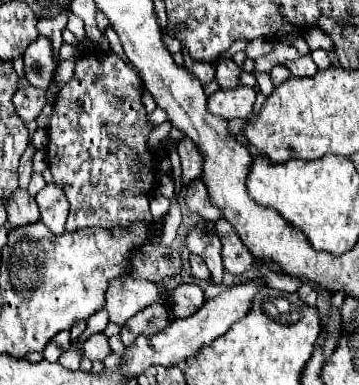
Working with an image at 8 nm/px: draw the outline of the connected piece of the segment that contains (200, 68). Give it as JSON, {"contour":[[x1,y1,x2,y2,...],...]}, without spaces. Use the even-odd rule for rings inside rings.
{"contour":[[183,49,183,57,184,66,189,67,191,73,195,73,203,85,207,85,215,77,215,65,213,63,193,61,185,49]]}

